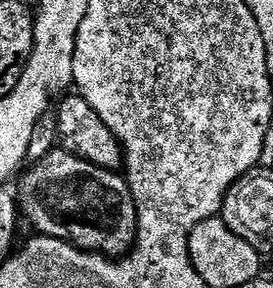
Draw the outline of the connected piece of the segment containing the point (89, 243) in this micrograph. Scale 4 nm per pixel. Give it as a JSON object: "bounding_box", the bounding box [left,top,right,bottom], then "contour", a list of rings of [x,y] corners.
{"bounding_box":[18,147,136,259],"contour":[[[59,147],[52,149],[50,155],[46,155],[41,161],[31,162],[19,174],[18,182],[20,181],[20,189],[18,188],[18,209],[19,212],[28,219],[29,223],[33,225],[37,234],[46,237],[57,237],[63,241],[71,241],[73,245],[78,246],[79,249],[87,249],[89,253],[102,253],[106,257],[119,259],[132,251],[132,246],[136,244],[136,204],[132,198],[132,192],[128,186],[127,180],[119,172],[111,169],[103,169],[94,163],[90,163],[86,159],[82,159],[73,153],[67,153],[65,149]]]}

